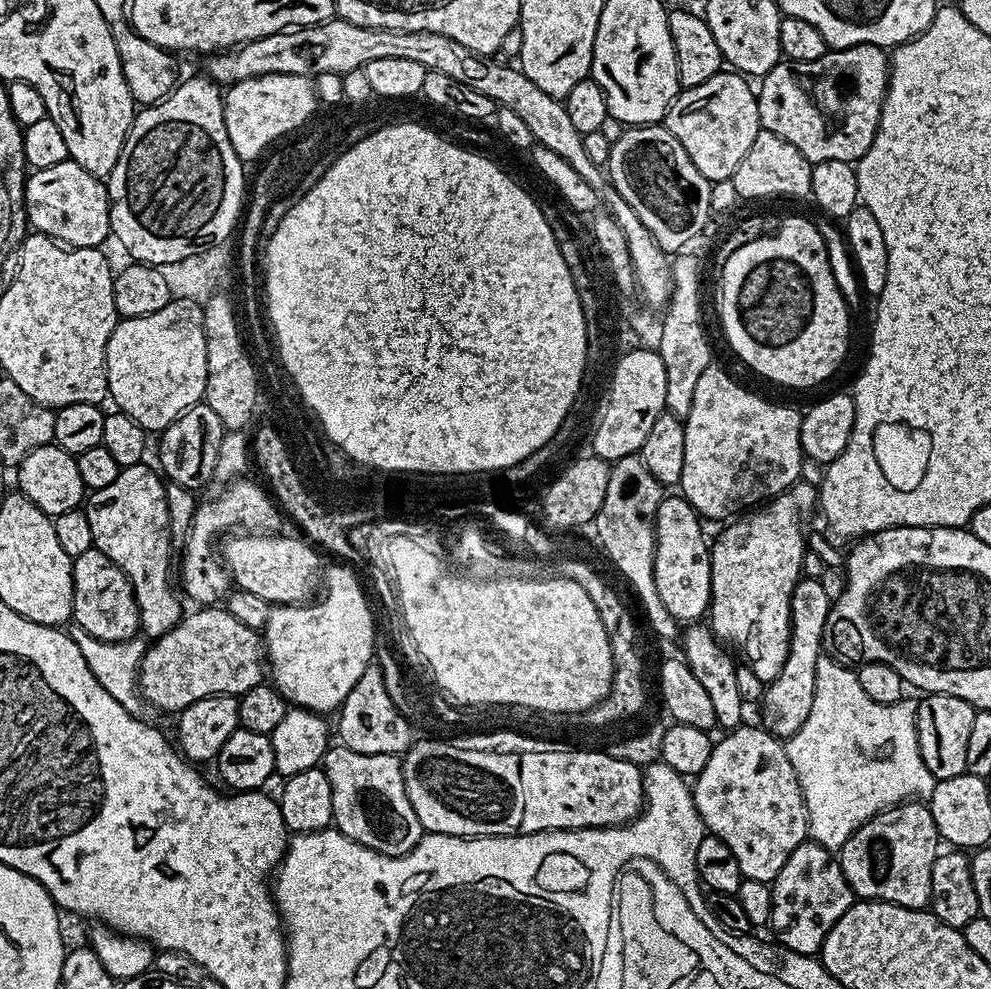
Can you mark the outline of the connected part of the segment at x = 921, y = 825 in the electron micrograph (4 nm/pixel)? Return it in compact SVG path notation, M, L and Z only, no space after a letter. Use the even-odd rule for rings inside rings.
M905 802L902 804L897 804L894 808L888 808L884 812L880 812L876 815L873 820L868 820L864 823L859 830L854 834L850 834L850 838L838 849L838 859L840 861L840 869L842 874L846 878L846 882L852 887L853 893L860 900L885 900L887 904L897 904L903 908L915 908L917 910L924 910L929 907L932 898L932 887L930 886L930 870L934 866L936 857L938 855L938 847L941 843L940 835L938 830L934 826L934 818L932 817L932 811L924 802Z

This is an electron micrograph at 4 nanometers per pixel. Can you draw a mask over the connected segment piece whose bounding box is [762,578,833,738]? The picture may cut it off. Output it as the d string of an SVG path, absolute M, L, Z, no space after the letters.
M804 578L796 585L792 595L792 634L786 666L782 666L779 678L765 687L762 701L763 727L777 738L793 736L802 726L802 722L806 722L810 706L814 706L816 667L826 644L824 630L828 627L828 615L832 606L833 601L828 600L819 579Z

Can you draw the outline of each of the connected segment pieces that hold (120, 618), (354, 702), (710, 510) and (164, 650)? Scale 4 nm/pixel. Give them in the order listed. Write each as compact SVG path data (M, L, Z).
M96 547L78 554L72 561L72 620L102 642L131 640L140 632L140 611L132 583L106 554Z
M370 666L354 682L354 690L346 694L343 704L338 709L340 716L340 740L345 748L358 754L390 754L400 756L408 751L414 743L414 725L407 720L390 702L390 694L386 690L386 682L382 678L382 670L378 666Z
M719 366L707 368L702 374L702 378L698 378L698 387L694 389L690 414L684 418L684 433L686 434L685 463L682 478L678 485L684 499L696 509L701 517L707 518L709 516L712 520L724 522L737 514L743 513L745 510L755 509L761 502L767 502L779 496L781 492L785 492L787 488L791 488L793 484L801 479L800 463L805 463L806 460L800 445L800 418L801 413L799 411L795 412L792 408L783 408L780 404L771 404L770 401L763 400L762 397L755 396L752 392L747 392L742 385L735 384Z
M200 606L189 614L181 615L180 621L169 632L162 636L155 637L154 642L149 643L144 650L144 656L140 659L140 678L138 681L138 692L145 701L148 700L156 708L161 708L164 712L172 712L171 714L179 714L186 706L190 706L194 702L198 702L202 698L210 698L211 696L235 696L239 698L246 690L250 690L250 686L258 686L265 683L266 680L266 649L261 633L250 626L242 626L242 622L238 622L238 618L234 618L234 614L228 612L224 606Z

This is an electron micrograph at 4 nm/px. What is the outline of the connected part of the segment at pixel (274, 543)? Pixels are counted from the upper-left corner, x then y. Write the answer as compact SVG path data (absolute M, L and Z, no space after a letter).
M244 530L236 535L231 537L233 540L228 544L226 567L237 589L258 594L258 598L270 606L307 604L317 595L316 587L322 584L320 556L311 548L312 544L307 539L304 541L296 536L261 534L256 530Z

